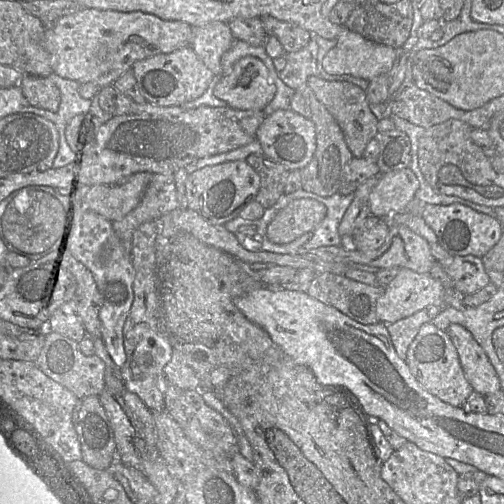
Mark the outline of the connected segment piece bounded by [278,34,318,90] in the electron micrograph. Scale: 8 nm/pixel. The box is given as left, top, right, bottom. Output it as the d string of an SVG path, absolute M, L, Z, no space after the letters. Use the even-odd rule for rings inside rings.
M310 35L308 44L299 51L285 53L285 68L278 73L280 80L293 90L307 85L311 76L318 77L316 67L318 45L314 35Z

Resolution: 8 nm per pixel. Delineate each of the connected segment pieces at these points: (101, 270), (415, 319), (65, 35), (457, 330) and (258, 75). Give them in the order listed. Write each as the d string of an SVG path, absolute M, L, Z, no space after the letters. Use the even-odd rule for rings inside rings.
M78 206L66 226L66 247L92 273L102 297L99 311L101 338L112 360L120 369L127 355L123 344L123 327L133 302L134 268L130 250L117 237L112 222L99 214ZM104 250L108 253L103 256Z
M421 310L397 322L386 324L395 351L402 360L406 360L408 348L420 328L432 320L426 310Z
M83 8L76 13L61 16L52 26L45 28L43 37L43 46L51 56L53 72L80 84L93 83L100 87L113 84L124 72L132 68L136 61L190 47L191 42L192 27L187 23L162 20L140 11L120 12L94 8Z
M451 324L446 333L457 350L464 375L474 392L487 395L500 390L499 377L472 334L458 324Z
M253 56L238 60L213 91L228 107L243 111L263 111L274 98L275 92L267 68L260 59Z

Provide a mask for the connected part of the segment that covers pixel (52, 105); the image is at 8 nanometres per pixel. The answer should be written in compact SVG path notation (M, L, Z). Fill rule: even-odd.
M24 75L19 86L32 106L57 111L60 103L60 91L47 77Z

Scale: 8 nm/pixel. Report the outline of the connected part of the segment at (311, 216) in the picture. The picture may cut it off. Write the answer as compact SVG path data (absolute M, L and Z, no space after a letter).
M301 198L279 210L267 226L266 236L275 244L287 244L311 232L325 218L326 207L313 199Z

